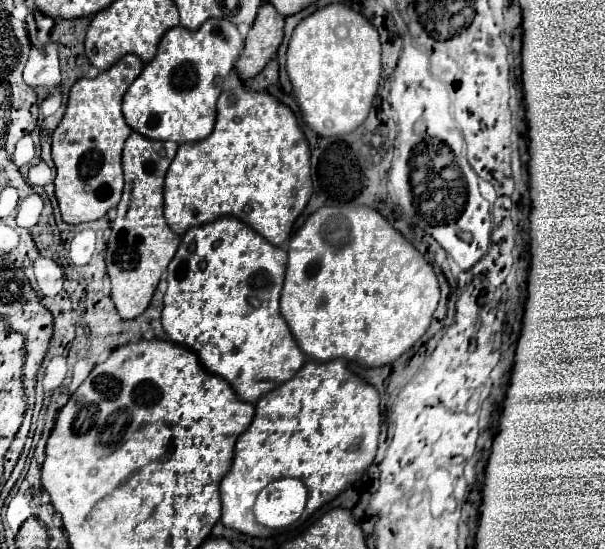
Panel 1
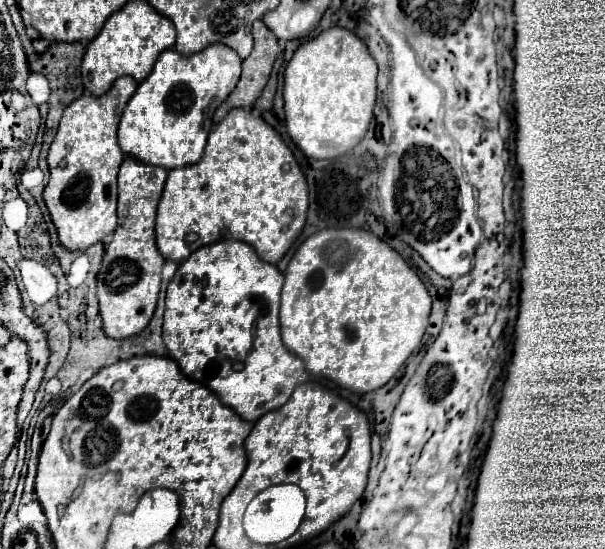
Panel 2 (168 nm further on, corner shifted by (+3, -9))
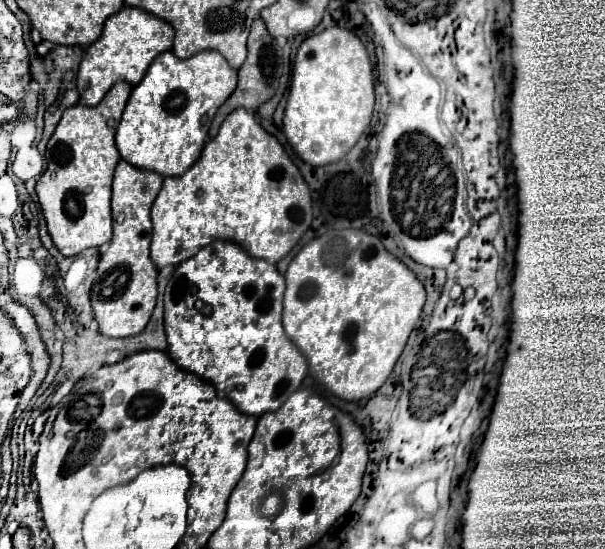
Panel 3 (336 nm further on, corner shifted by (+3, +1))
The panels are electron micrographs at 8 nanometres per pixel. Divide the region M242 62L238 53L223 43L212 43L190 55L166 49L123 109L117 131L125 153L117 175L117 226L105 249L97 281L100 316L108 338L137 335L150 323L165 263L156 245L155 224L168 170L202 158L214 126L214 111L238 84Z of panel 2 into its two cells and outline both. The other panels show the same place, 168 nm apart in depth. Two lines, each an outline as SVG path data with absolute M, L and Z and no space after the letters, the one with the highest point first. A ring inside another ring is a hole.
M212 43L202 51L190 55L178 53L176 48L162 51L152 72L139 82L136 92L123 109L117 131L121 151L125 156L132 156L141 163L149 163L167 170L197 163L202 158L211 128L214 126L214 111L238 84L242 62L243 59L238 53L223 43Z
M125 156L117 175L117 226L98 273L98 302L105 335L122 339L141 333L154 314L164 256L156 245L156 214L168 170Z

